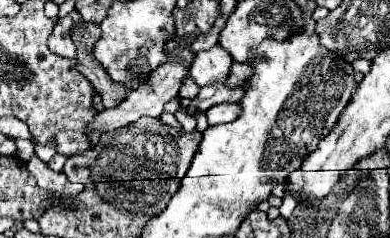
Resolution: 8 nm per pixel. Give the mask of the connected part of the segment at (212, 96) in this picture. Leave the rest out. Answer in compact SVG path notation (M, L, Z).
M215 82L199 88L199 94L191 100L191 104L187 106L187 112L195 116L195 112L205 112L211 106L221 102L237 102L237 98L241 98L241 84L235 90L231 90L225 86L225 82Z

